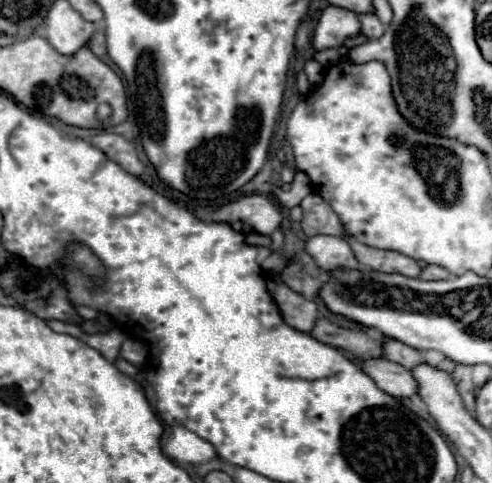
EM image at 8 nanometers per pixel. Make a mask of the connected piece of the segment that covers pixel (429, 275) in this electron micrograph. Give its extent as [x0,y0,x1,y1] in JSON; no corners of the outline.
[421,265,451,281]

